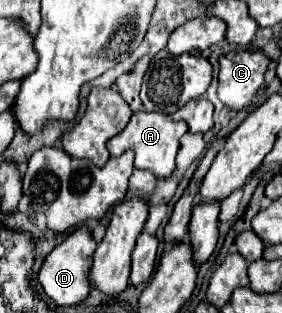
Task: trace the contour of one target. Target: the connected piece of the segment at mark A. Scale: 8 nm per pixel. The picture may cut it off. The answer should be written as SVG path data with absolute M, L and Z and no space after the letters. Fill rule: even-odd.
M140 110L140 112L134 112L128 126L116 134L114 138L108 140L108 150L112 156L120 156L124 150L132 148L136 152L136 160L134 160L134 166L136 168L144 168L144 170L152 170L154 176L158 178L164 178L164 176L170 176L174 172L174 158L178 154L178 148L180 148L180 138L186 134L186 124L180 120L180 122L174 122L170 120L166 114L160 114L160 112L146 112L146 110Z

